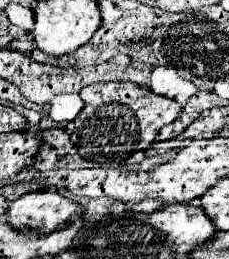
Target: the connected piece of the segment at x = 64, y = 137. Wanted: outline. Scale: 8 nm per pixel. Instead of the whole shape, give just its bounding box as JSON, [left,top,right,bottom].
[41,128,73,154]

